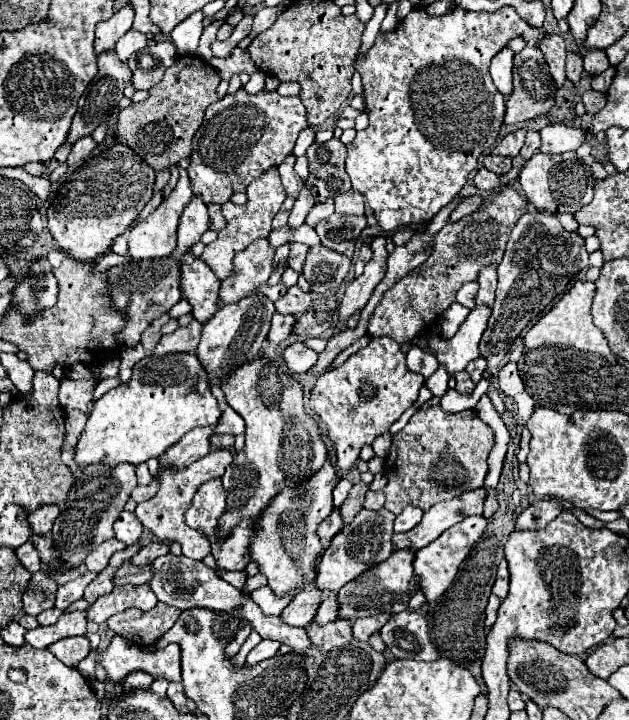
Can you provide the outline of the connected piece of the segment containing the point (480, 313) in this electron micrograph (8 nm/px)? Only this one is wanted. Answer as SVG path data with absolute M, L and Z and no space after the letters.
M476 306L450 340L442 340L440 336L432 336L428 340L428 350L438 360L438 364L446 368L448 374L464 370L470 360L480 356L478 344L482 332L486 330L488 316L490 310L486 306Z

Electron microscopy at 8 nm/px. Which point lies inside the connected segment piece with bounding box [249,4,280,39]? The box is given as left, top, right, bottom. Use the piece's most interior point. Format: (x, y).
(265, 18)

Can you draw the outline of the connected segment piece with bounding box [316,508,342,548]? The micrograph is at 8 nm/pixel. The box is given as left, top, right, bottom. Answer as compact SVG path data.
M334 508L334 512L318 524L318 532L316 532L316 534L320 536L320 542L322 542L324 548L328 548L332 536L340 532L340 528L342 528L340 524L342 524L342 520L340 520L340 512L338 512L338 508Z

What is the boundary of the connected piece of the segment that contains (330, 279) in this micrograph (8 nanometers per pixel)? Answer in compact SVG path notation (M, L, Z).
M316 244L310 248L306 260L304 260L304 278L310 284L312 292L324 294L324 292L336 292L342 284L344 276L350 270L350 258L328 250L322 244Z

